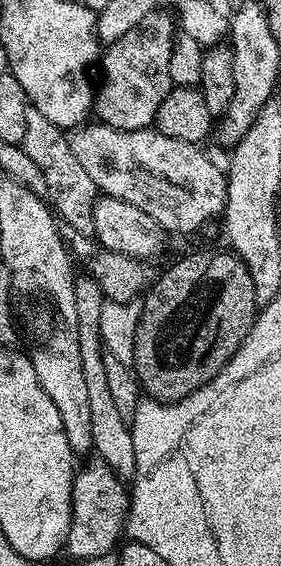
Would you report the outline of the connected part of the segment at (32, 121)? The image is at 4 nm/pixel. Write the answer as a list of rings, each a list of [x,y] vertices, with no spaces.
[[[30,108],[26,111],[24,140],[20,145],[32,160],[32,164],[40,168],[46,181],[49,205],[56,211],[57,217],[67,227],[83,232],[89,231],[94,224],[94,203],[98,201],[100,191],[87,172],[84,172],[83,165],[72,154],[67,135],[59,126],[52,124],[48,116],[40,116],[38,110]]]

